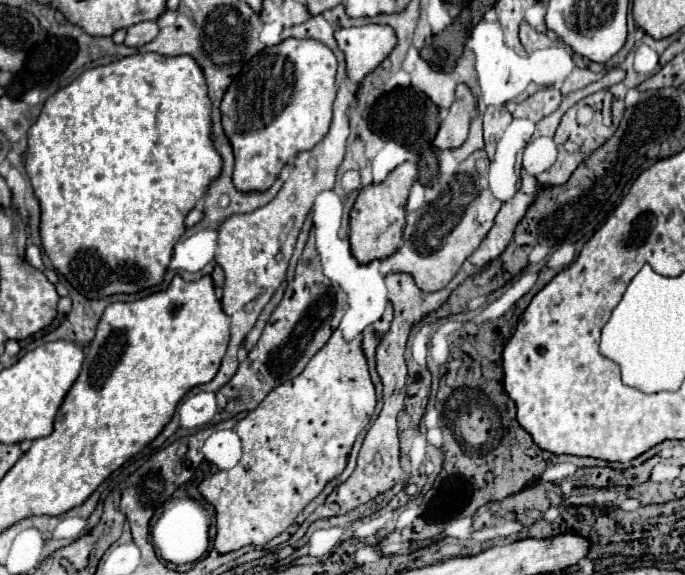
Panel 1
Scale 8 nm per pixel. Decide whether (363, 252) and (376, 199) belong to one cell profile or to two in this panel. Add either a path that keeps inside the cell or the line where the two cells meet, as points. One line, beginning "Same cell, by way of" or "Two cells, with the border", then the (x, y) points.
Same cell, by way of (372, 225)

